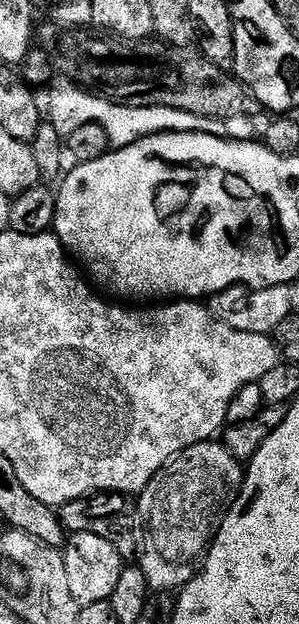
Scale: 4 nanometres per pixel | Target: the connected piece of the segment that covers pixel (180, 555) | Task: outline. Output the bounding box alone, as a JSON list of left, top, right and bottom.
[138,441,246,593]

